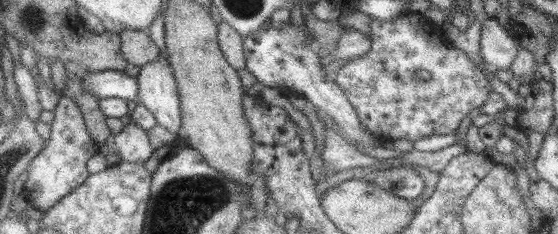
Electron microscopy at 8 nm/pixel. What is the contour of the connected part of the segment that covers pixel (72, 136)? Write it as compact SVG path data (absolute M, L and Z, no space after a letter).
M62 94L53 112L55 116L50 138L28 165L28 180L22 194L22 198L34 202L36 209L44 213L89 178L91 173L87 170L88 160L100 152L101 147L92 140L83 112L71 96Z

